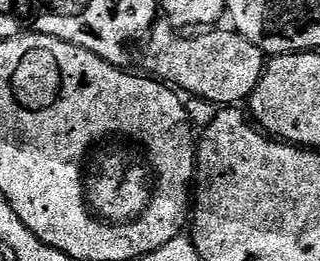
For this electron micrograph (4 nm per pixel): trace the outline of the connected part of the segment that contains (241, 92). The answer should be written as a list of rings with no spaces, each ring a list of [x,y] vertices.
[[[158,23],[144,45],[146,46],[145,64],[154,77],[176,86],[182,93],[190,92],[193,96],[202,96],[203,99],[217,104],[216,106],[237,106],[248,101],[257,84],[260,83],[261,76],[265,73],[266,53],[233,30],[228,30],[229,32],[201,30],[196,34],[181,34],[185,36],[177,36],[176,31],[178,32],[178,29],[172,23]]]

